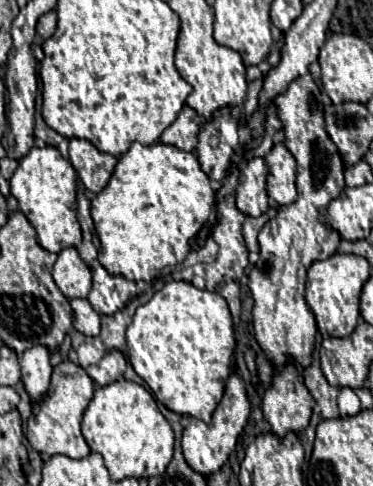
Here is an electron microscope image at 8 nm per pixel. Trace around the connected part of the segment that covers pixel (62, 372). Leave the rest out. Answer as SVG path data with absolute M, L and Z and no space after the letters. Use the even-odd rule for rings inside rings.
M71 361L59 363L53 369L51 387L49 387L47 395L37 403L35 413L29 419L29 431L27 431L29 445L45 457L53 457L53 455L67 455L71 459L87 457L91 453L91 449L81 435L81 417L83 417L89 401L93 399L93 391L95 391L95 385L83 367L79 367Z

